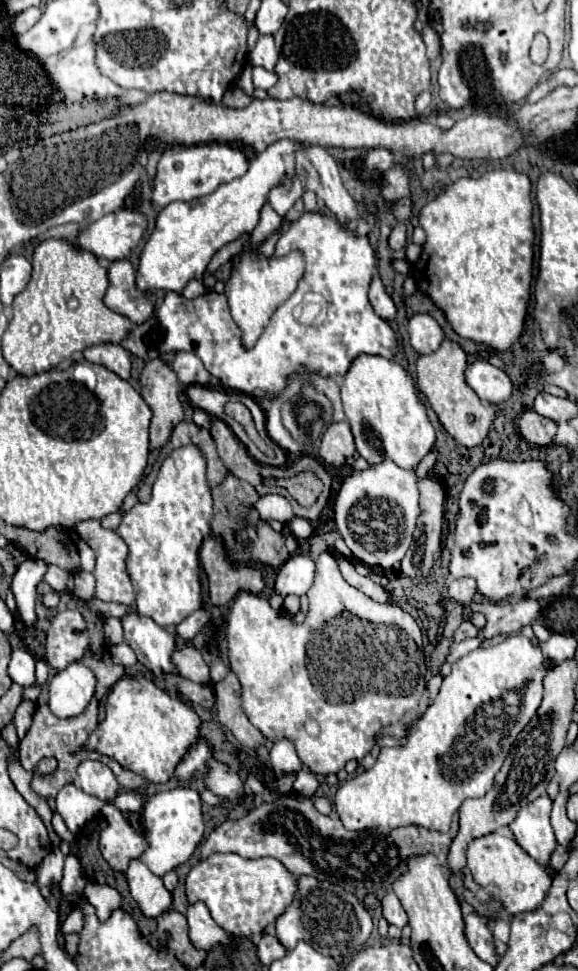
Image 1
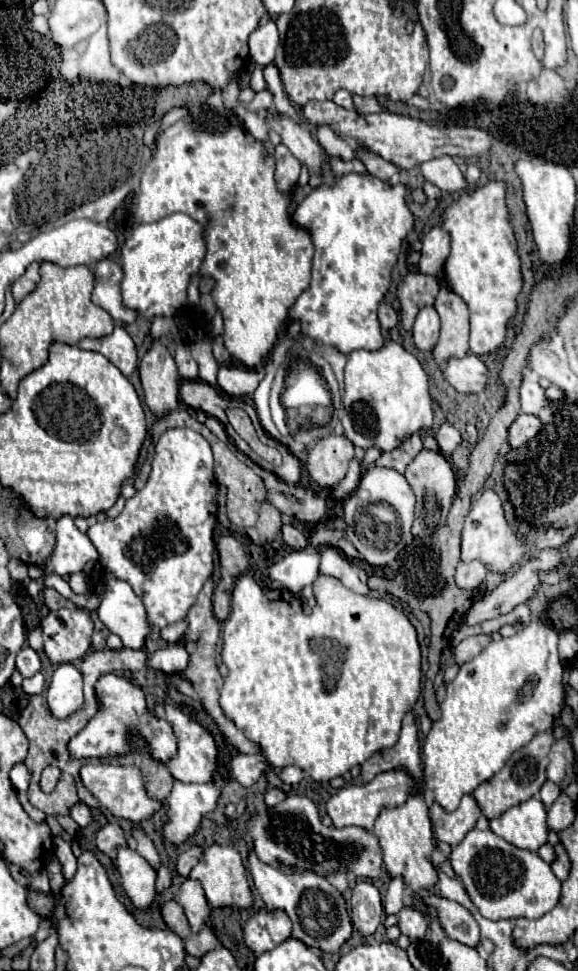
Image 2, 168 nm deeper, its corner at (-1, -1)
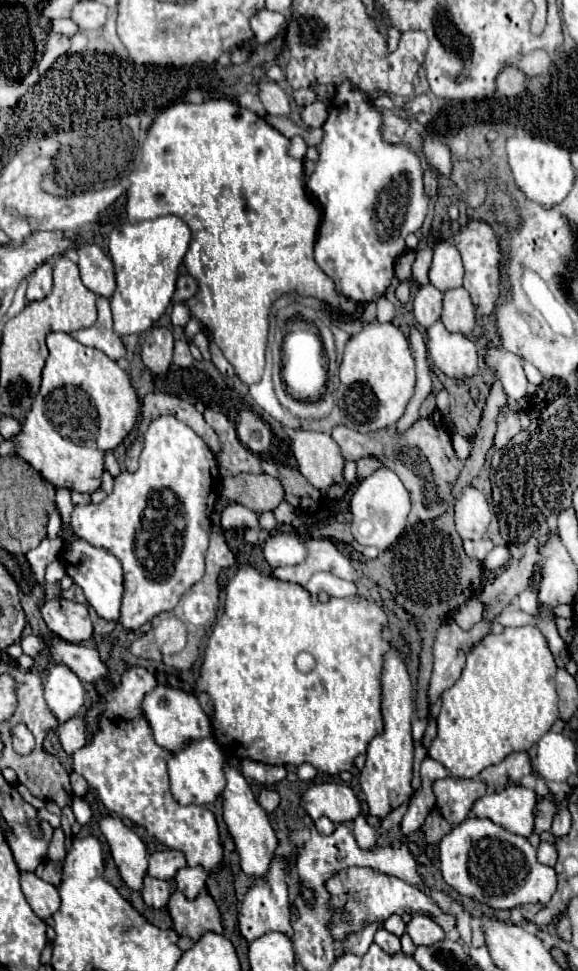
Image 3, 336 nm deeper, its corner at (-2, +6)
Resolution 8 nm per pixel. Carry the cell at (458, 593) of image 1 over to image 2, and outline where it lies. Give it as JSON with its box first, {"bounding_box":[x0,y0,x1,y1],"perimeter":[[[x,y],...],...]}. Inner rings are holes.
{"bounding_box":[455,560,485,590],"perimeter":[[[477,560],[465,564],[465,562],[459,562],[457,566],[457,574],[455,574],[455,582],[461,590],[477,590],[481,586],[481,582],[485,580],[485,566],[483,564],[477,564]]]}

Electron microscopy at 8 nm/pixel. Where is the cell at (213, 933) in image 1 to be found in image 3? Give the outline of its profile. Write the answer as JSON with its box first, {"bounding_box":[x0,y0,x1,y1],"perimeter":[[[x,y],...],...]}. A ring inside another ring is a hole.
{"bounding_box":[174,865,206,899],"perimeter":[[[196,865],[196,867],[182,867],[176,873],[174,881],[176,881],[176,887],[182,893],[186,893],[186,897],[194,899],[204,889],[204,885],[206,885],[204,883],[206,881],[206,871],[200,865]]]}

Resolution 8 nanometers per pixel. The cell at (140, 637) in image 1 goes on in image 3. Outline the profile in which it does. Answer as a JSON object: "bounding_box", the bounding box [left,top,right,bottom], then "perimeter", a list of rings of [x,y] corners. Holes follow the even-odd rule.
{"bounding_box":[60,537,122,621],"perimeter":[[[72,537],[70,543],[62,549],[60,561],[66,569],[66,575],[82,587],[88,603],[94,607],[94,611],[108,619],[108,621],[118,621],[118,605],[122,601],[122,565],[120,561],[106,549],[94,547],[88,541],[80,537]]]}

